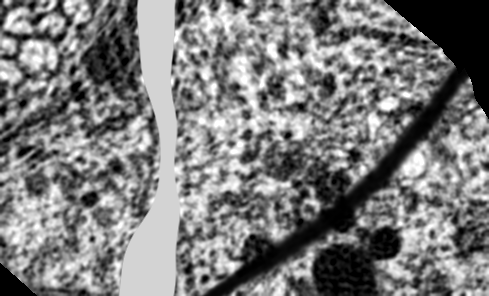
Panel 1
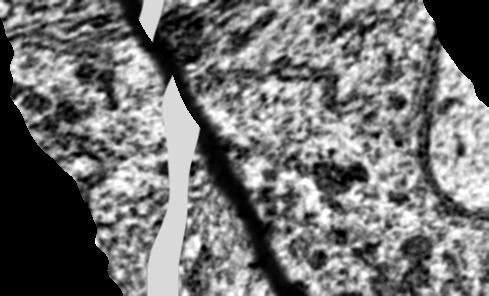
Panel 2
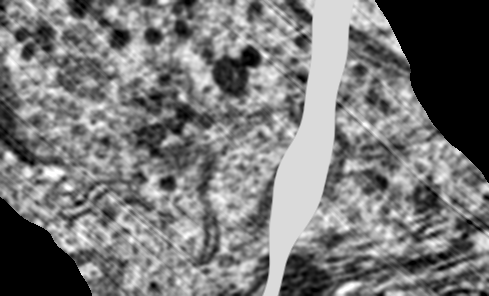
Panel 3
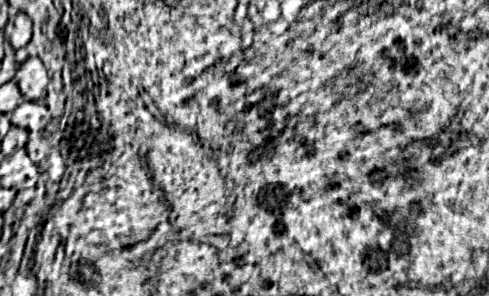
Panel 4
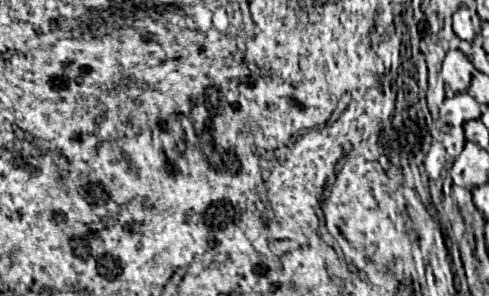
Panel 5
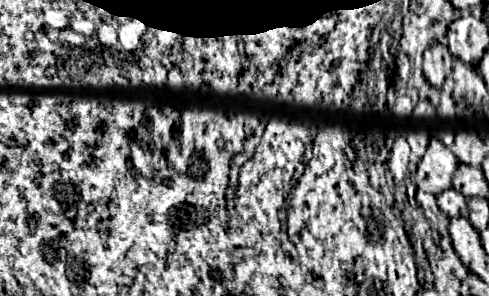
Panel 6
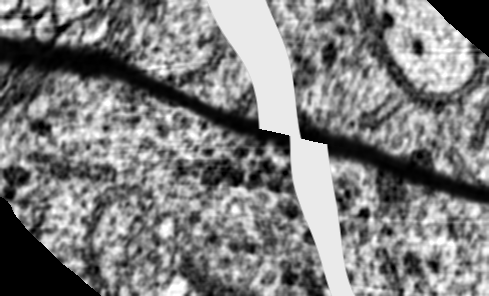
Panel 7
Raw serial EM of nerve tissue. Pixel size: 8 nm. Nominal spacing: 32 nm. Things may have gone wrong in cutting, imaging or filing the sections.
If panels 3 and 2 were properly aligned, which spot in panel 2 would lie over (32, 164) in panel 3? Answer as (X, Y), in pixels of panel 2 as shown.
(190, 270)

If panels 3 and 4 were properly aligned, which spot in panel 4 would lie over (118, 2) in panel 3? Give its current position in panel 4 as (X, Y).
(392, 149)

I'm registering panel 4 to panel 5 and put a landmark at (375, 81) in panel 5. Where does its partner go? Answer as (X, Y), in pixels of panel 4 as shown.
(113, 81)

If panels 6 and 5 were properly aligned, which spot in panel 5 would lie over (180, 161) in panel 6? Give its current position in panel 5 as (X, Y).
(215, 155)

